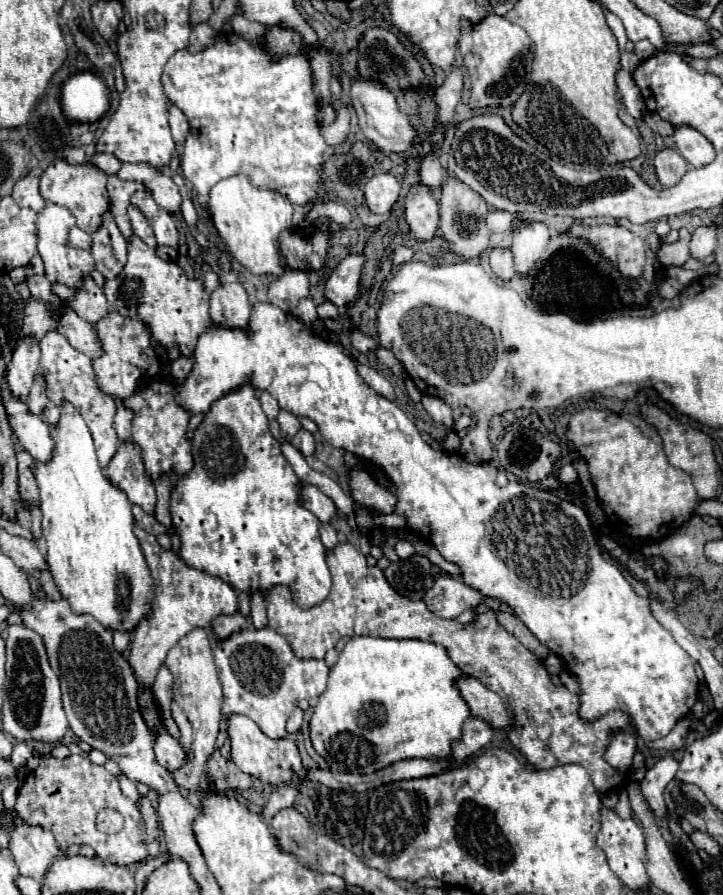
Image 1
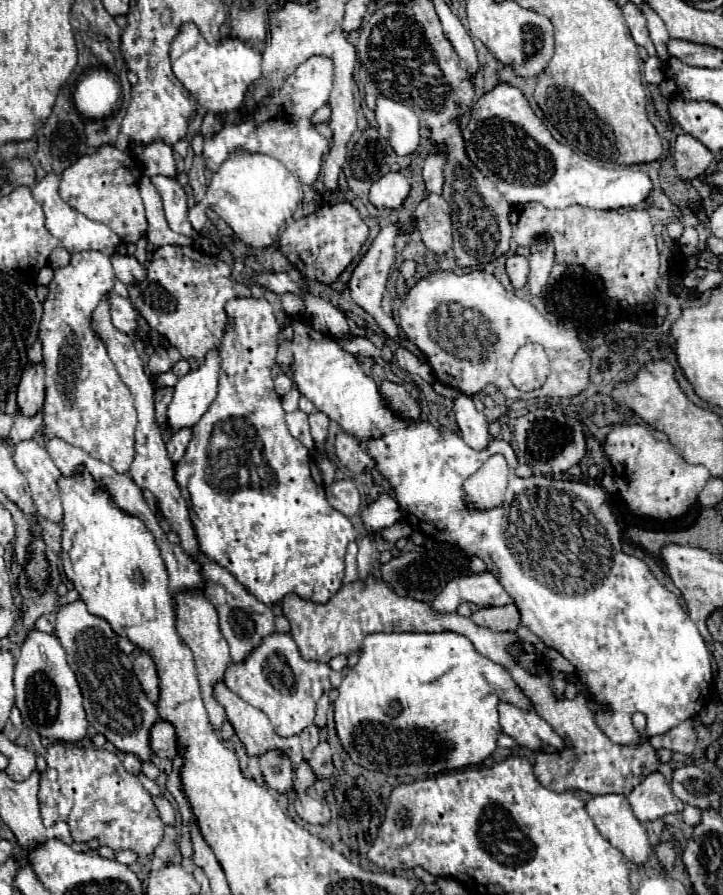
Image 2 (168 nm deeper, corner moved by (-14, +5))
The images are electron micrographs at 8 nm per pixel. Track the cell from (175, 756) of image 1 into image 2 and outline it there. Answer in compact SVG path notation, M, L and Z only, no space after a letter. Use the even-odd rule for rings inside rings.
M156 721L150 729L150 749L158 757L174 759L178 755L178 745L176 745L176 733L174 727L166 721Z

